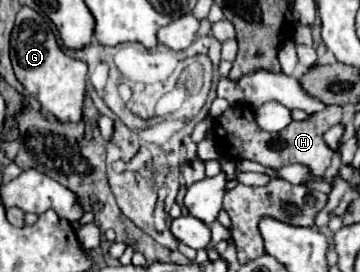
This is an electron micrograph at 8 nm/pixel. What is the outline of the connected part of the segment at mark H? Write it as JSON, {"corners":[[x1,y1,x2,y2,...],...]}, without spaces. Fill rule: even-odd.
{"corners":[[234,105,234,107,228,107,224,111,224,115,220,115,214,121,214,141,220,149,220,153,226,155,228,159,234,159,234,161,252,159,252,161,258,161,272,169,280,169,282,165,300,163,300,165,306,165,314,173,314,177,322,177,332,161,332,149,324,143,324,133,332,125,338,125,340,121,342,121,340,107,328,105,324,111,314,113,312,119,292,121,282,131,268,133,258,127,258,123,254,119,254,111,250,107]]}

